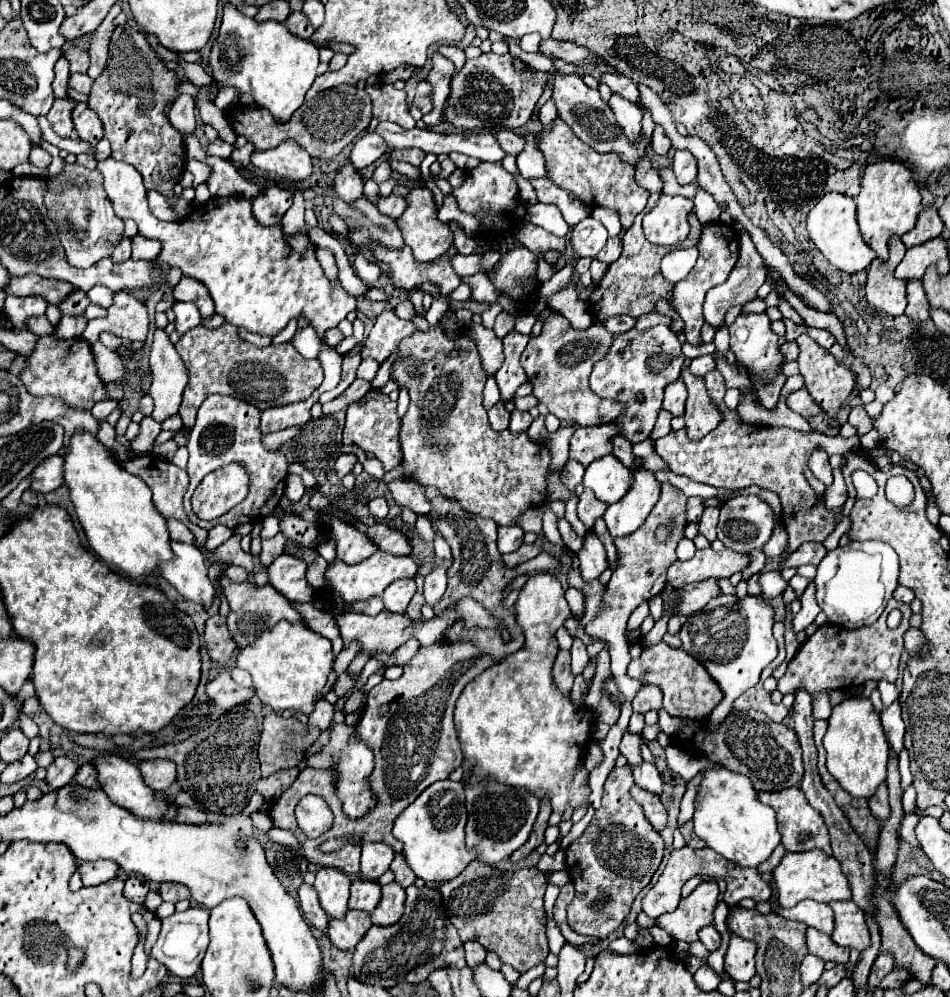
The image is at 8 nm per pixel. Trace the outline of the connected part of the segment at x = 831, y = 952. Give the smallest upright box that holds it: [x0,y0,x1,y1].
[806,928,850,964]

